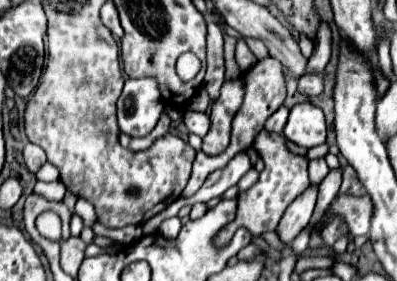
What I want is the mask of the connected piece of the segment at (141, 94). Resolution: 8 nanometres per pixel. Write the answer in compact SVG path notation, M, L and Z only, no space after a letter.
M156 78L126 80L122 96L118 98L118 124L128 136L148 136L160 114L164 102Z

